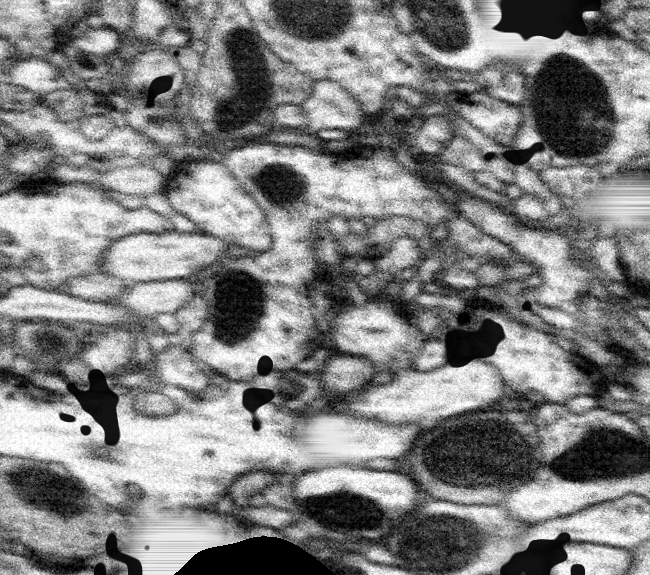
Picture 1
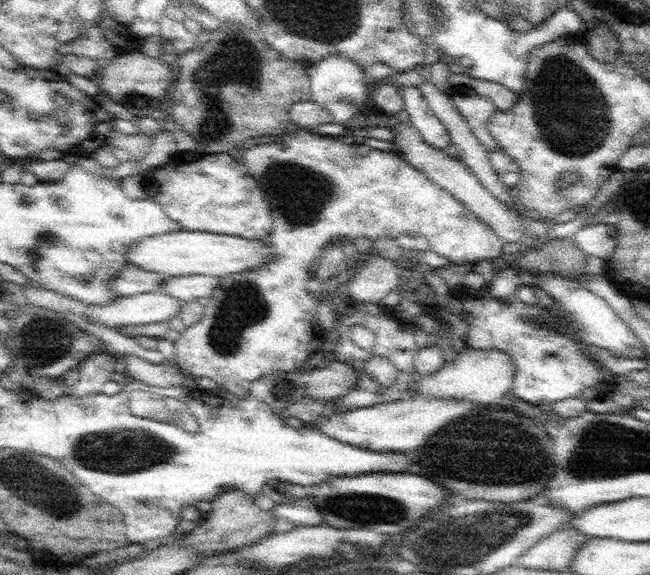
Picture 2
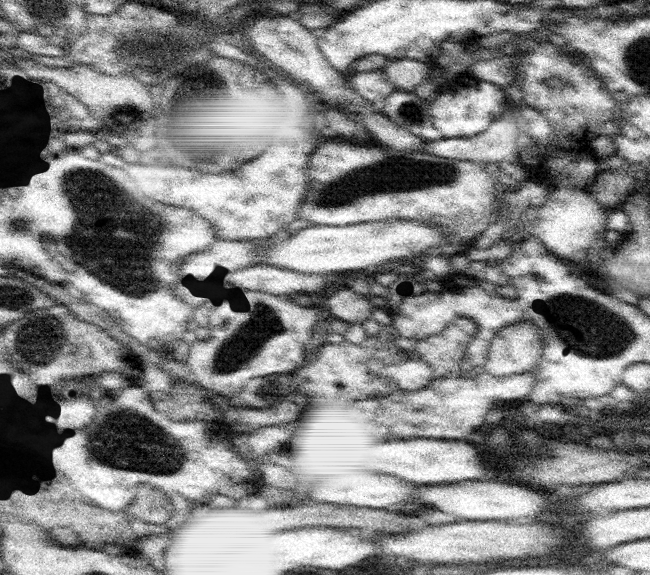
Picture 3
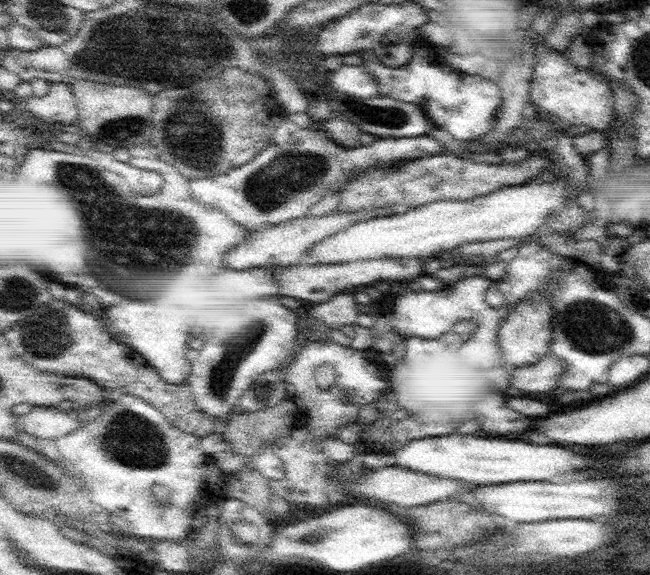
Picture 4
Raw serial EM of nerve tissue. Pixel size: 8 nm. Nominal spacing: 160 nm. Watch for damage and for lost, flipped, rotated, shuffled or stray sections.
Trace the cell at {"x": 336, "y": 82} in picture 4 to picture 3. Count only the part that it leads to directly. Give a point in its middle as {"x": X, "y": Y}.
{"x": 374, "y": 86}

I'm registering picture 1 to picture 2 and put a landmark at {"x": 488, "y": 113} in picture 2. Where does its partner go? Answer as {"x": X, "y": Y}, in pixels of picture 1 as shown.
{"x": 488, "y": 113}

